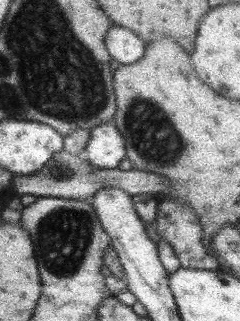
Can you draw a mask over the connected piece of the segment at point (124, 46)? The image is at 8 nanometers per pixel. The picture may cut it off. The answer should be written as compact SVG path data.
M111 24L103 36L104 46L110 57L118 64L133 64L141 58L145 51L145 44L133 36L127 28Z

